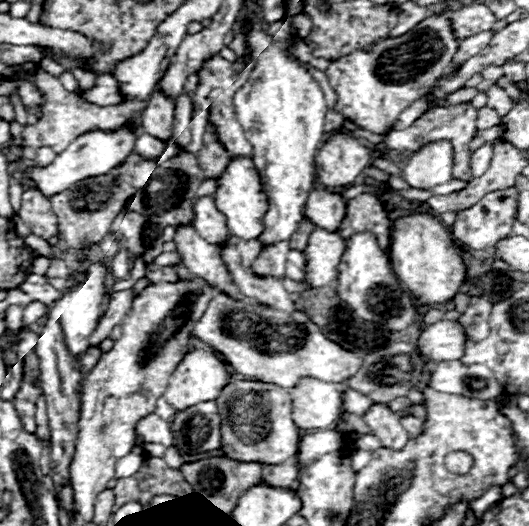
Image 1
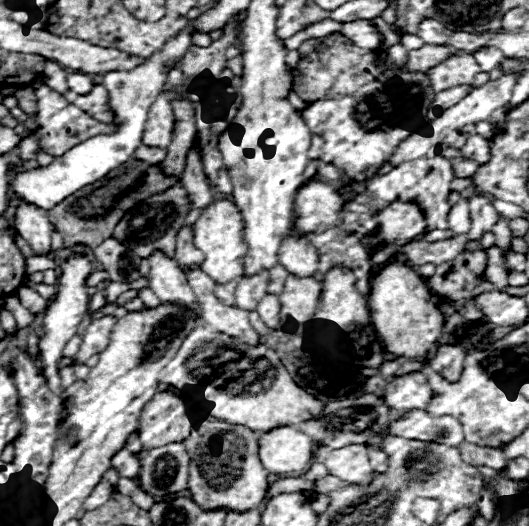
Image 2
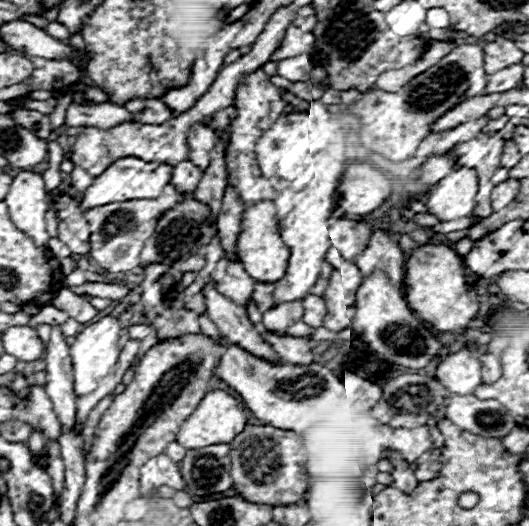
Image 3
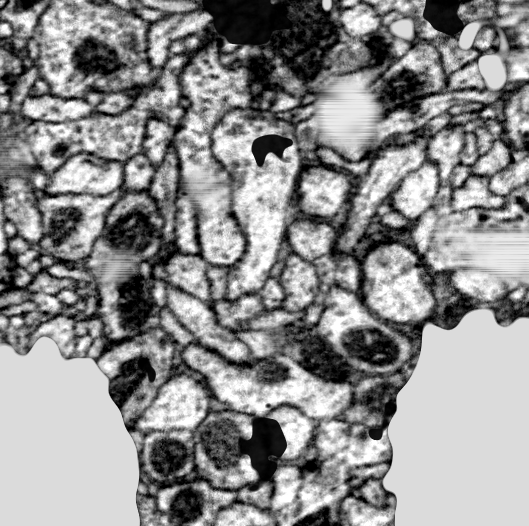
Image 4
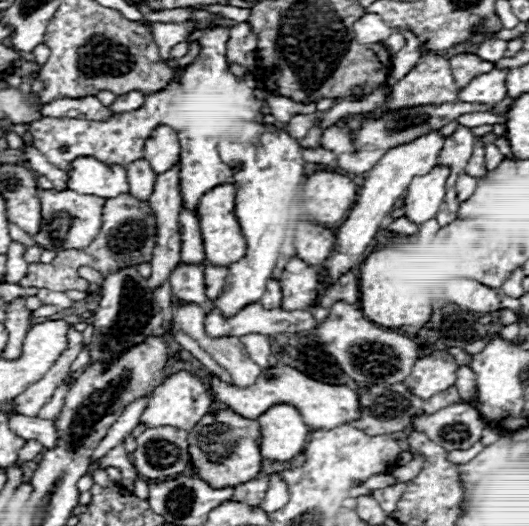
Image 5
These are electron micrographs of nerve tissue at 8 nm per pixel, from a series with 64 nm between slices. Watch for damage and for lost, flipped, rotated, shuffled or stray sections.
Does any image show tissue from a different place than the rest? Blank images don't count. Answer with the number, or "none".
none

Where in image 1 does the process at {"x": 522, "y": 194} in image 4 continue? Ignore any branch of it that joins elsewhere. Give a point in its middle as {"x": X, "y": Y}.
{"x": 479, "y": 228}

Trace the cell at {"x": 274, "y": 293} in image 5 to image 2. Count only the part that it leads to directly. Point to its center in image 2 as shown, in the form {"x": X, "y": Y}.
{"x": 269, "y": 309}

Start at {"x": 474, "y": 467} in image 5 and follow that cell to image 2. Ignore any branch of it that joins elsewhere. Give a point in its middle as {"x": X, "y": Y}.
{"x": 518, "y": 469}

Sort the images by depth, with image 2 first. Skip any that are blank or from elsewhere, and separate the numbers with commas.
2, 1, 3, 4, 5

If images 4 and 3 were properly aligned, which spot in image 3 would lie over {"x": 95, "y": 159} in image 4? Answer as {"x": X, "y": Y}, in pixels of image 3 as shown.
{"x": 141, "y": 168}

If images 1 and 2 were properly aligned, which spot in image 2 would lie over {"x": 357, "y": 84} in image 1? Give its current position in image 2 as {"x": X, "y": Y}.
{"x": 340, "y": 128}

